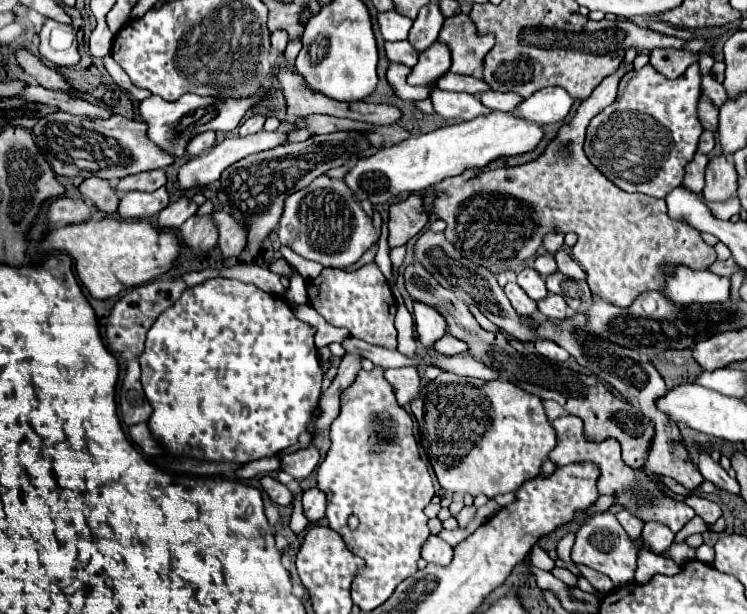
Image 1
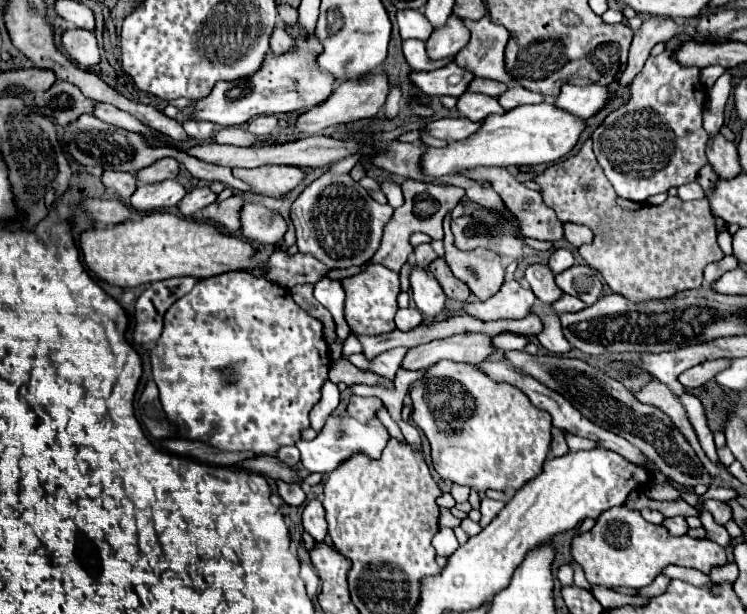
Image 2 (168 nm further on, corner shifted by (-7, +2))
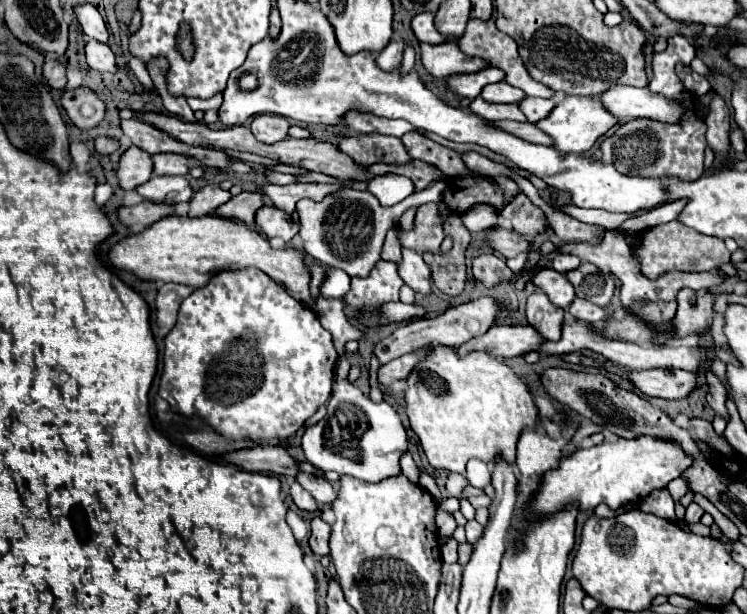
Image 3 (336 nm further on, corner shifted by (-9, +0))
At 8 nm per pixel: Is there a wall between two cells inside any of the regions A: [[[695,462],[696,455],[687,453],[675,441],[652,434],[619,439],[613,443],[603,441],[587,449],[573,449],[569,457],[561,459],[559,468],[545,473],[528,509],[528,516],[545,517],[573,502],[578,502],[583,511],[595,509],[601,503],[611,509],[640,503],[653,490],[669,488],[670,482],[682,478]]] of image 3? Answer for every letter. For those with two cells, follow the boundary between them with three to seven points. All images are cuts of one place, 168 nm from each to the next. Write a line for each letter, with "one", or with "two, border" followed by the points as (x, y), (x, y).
A: one

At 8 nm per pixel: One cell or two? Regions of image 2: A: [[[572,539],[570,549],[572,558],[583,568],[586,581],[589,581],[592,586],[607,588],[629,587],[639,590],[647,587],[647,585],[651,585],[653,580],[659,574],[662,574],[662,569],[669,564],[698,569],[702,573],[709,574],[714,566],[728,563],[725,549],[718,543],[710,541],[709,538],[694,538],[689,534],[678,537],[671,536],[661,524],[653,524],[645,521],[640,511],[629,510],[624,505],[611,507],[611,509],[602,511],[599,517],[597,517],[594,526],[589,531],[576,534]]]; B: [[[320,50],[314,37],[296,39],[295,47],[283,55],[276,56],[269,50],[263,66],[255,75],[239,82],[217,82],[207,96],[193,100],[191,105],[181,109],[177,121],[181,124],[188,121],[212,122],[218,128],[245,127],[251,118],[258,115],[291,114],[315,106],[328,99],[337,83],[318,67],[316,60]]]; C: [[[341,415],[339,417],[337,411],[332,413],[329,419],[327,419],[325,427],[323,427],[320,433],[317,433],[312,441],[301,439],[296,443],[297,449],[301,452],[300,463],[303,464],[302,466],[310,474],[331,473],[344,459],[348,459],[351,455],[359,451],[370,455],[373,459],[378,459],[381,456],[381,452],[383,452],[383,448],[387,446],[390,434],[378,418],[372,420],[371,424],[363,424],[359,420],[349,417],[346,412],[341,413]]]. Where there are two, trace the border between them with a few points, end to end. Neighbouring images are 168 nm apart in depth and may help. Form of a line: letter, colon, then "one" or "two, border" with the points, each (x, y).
A: one
B: one
C: one

